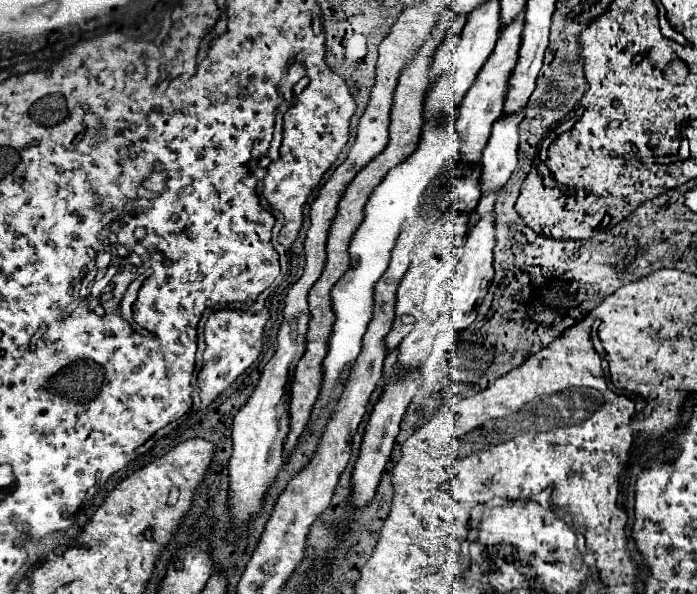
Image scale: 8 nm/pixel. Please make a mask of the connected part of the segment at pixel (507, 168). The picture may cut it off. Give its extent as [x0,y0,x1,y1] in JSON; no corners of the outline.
[482,113,524,193]

